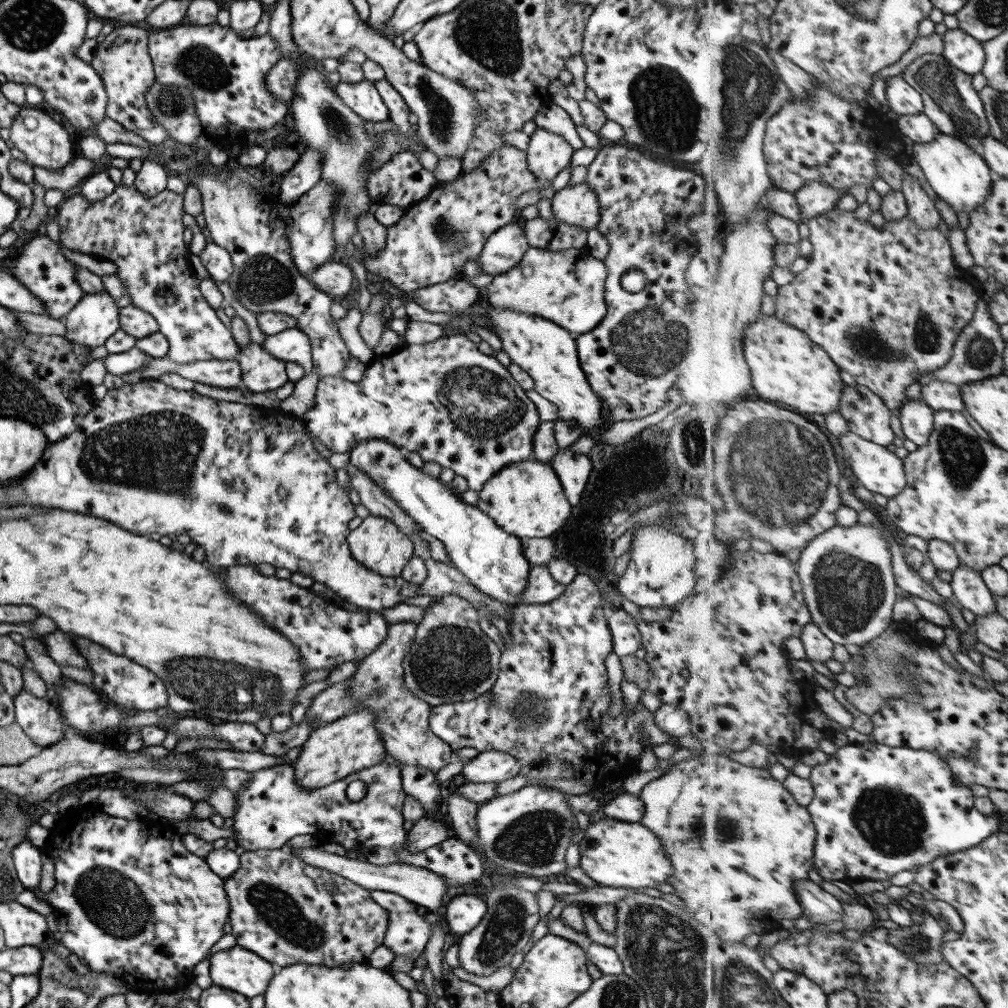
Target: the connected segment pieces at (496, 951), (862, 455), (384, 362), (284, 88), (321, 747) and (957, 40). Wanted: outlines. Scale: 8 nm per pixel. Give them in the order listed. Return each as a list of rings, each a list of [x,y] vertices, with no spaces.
[[[506,874],[496,889],[484,896],[487,911],[478,926],[454,939],[459,947],[460,967],[464,970],[480,976],[490,976],[498,968],[510,966],[512,957],[531,940],[532,930],[540,920],[538,896],[518,886],[516,881],[517,875]]]
[[[852,430],[842,435],[840,442],[844,448],[849,450],[853,472],[866,489],[872,493],[882,494],[888,499],[896,498],[906,491],[909,486],[909,477],[906,472],[905,459],[888,450],[886,445],[866,440]]]
[[[452,333],[427,344],[410,344],[396,354],[366,365],[364,378],[350,382],[341,376],[319,378],[314,408],[302,415],[306,428],[333,453],[347,455],[358,443],[385,439],[406,451],[418,452],[424,462],[436,462],[463,477],[470,490],[480,492],[484,483],[510,463],[531,460],[534,434],[542,420],[526,391],[496,356],[486,356],[464,334]]]
[[[281,58],[272,70],[268,71],[266,88],[276,100],[290,103],[296,89],[296,79],[298,79],[298,66],[292,60]]]
[[[358,711],[318,727],[301,745],[302,750],[294,762],[296,784],[308,790],[322,788],[386,760],[387,753],[374,724],[375,717],[369,711]]]
[[[961,28],[948,30],[943,37],[946,42],[944,55],[954,66],[974,76],[984,72],[988,61],[985,43]]]

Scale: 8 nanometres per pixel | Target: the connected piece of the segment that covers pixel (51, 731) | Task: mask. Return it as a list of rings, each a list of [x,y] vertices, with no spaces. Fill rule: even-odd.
[[[23,688],[13,704],[15,722],[37,746],[48,747],[65,738],[67,726],[47,699],[36,698]]]

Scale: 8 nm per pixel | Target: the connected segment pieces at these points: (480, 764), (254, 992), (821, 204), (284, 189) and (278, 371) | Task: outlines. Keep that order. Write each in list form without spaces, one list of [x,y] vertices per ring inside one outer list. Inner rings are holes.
[[[486,751],[465,762],[461,773],[470,783],[499,783],[518,775],[520,766],[522,763],[506,752]]]
[[[235,945],[209,957],[214,985],[243,994],[251,999],[264,994],[276,967],[254,952]]]
[[[810,182],[797,193],[800,209],[802,210],[802,221],[808,223],[814,218],[819,218],[828,212],[837,209],[842,195],[836,188],[822,184],[822,182]]]
[[[314,148],[306,150],[301,154],[298,162],[282,174],[279,202],[283,206],[291,206],[298,201],[300,196],[310,191],[310,188],[321,180],[322,174],[322,154]]]
[[[250,341],[239,349],[238,364],[242,370],[242,387],[253,392],[278,390],[289,381],[286,364],[256,342]]]

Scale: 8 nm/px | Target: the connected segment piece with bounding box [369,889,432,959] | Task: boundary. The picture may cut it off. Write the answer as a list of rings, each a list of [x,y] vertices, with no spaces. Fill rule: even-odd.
[[[378,889],[369,890],[370,898],[380,904],[388,912],[388,927],[384,935],[384,946],[396,956],[406,956],[406,958],[418,959],[425,954],[426,946],[432,938],[432,925],[428,911],[421,909],[419,905],[403,896],[393,892],[381,891]]]

